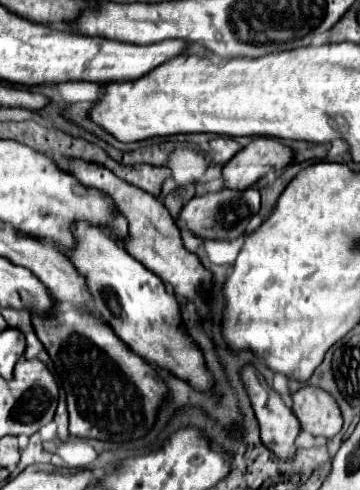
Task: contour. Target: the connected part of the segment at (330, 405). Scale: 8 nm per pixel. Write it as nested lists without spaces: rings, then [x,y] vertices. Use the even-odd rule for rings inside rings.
[[[302,387],[292,395],[292,409],[304,431],[332,439],[342,429],[336,401],[320,387]]]

